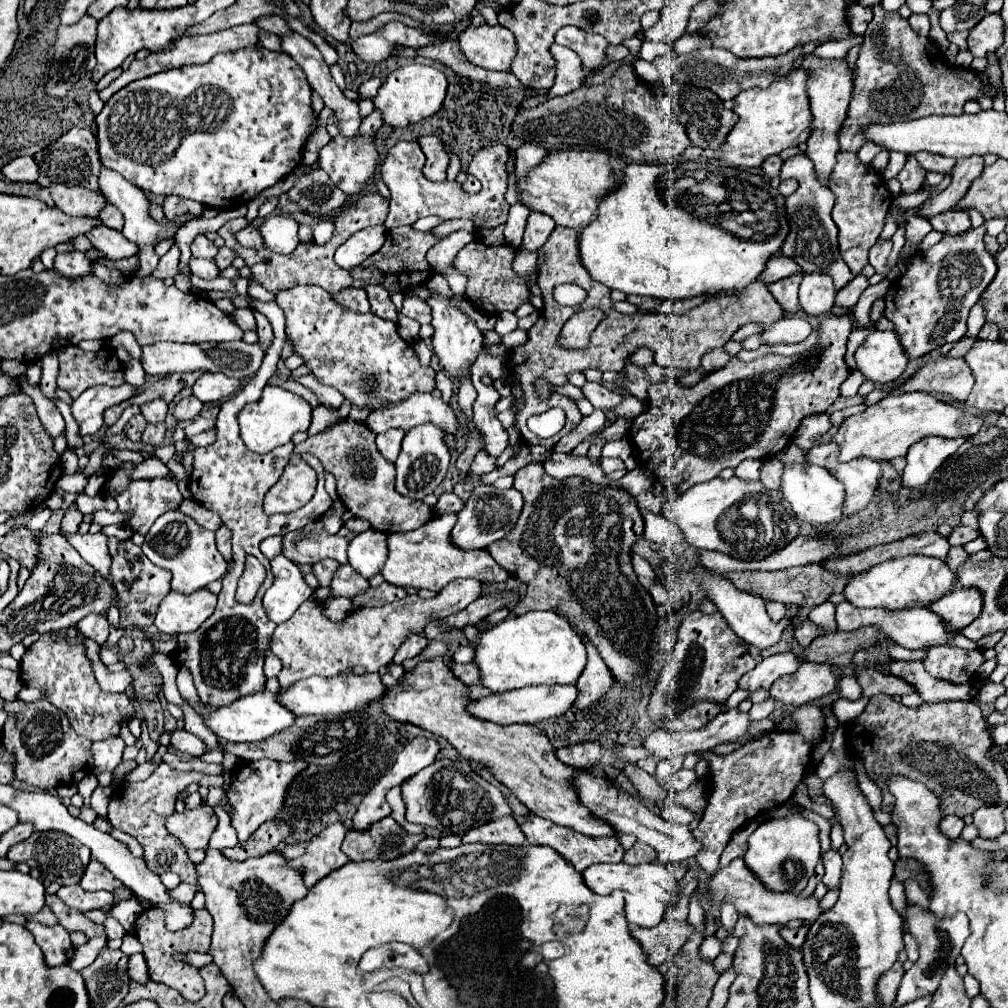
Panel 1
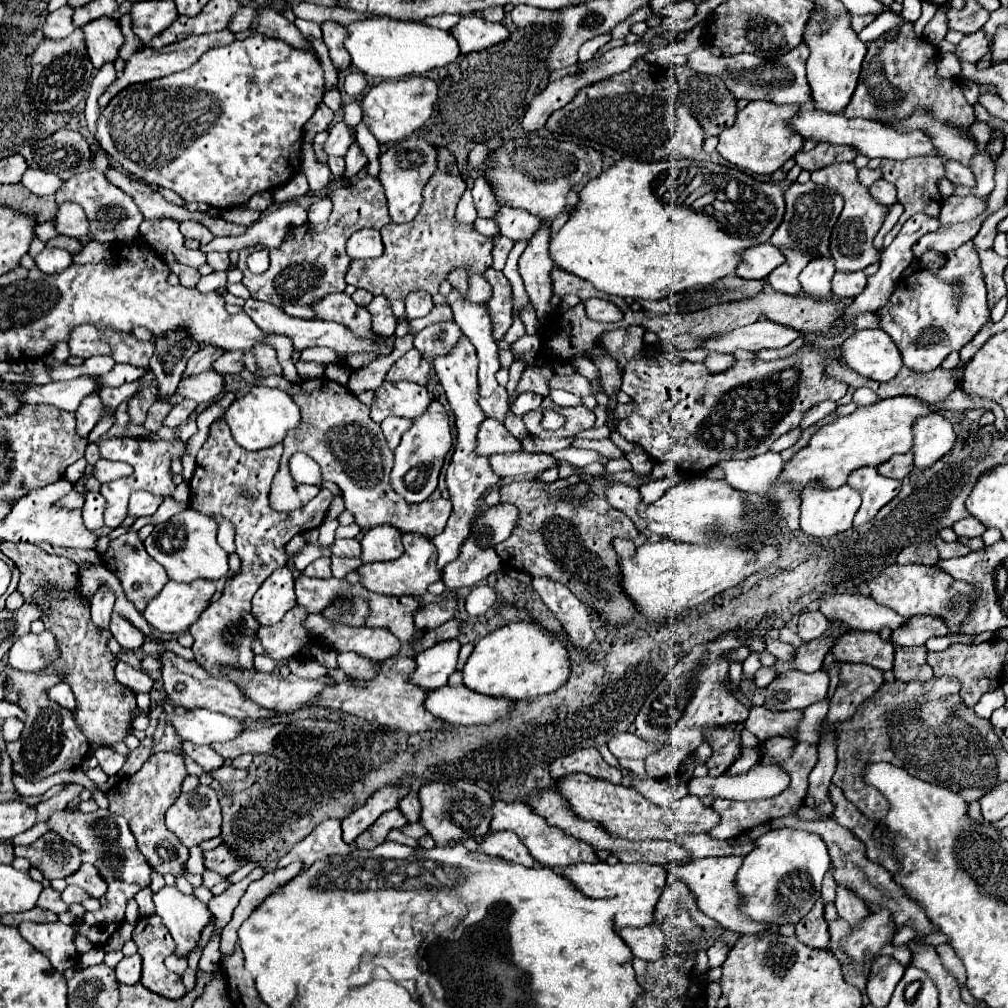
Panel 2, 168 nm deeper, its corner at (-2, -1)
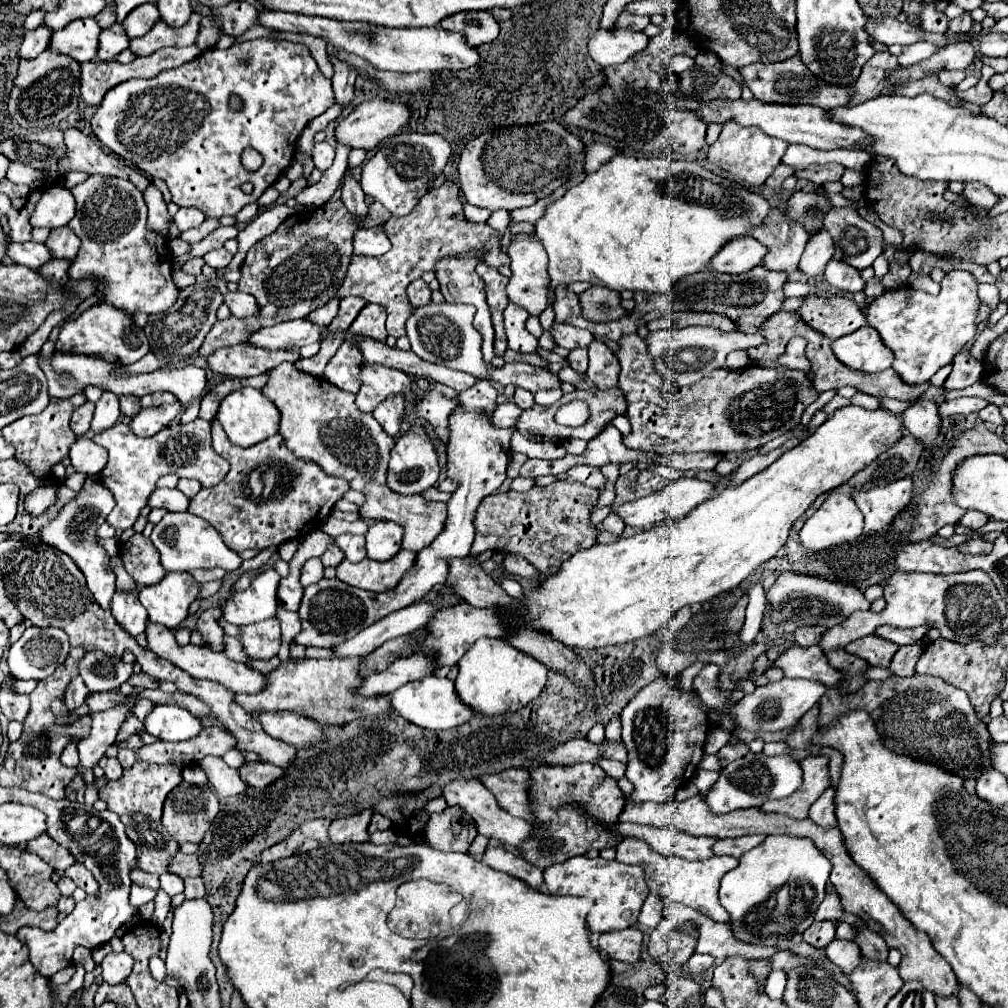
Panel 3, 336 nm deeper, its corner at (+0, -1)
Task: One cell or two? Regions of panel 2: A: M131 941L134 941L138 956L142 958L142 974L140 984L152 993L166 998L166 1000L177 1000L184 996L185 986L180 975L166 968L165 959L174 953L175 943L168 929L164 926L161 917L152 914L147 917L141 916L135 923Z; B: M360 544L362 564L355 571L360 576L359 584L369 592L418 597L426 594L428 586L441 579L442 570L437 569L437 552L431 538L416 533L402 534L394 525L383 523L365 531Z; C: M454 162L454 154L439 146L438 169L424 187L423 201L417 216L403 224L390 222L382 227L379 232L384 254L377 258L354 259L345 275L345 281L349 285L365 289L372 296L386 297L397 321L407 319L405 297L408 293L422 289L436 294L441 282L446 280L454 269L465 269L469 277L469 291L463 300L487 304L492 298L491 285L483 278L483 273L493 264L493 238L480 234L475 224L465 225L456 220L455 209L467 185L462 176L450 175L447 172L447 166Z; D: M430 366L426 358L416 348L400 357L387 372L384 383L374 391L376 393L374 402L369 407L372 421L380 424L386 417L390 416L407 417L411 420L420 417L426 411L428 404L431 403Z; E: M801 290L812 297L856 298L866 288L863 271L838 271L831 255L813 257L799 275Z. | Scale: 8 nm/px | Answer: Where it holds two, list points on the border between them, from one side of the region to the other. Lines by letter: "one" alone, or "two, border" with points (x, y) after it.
A: one
B: two, border (403, 534), (400, 538), (403, 553), (397, 558), (385, 561), (364, 562), (362, 564)
C: one
D: two, border (386, 380), (409, 380), (425, 385), (430, 389)
E: two, border (836, 270), (830, 278), (830, 289), (833, 295)

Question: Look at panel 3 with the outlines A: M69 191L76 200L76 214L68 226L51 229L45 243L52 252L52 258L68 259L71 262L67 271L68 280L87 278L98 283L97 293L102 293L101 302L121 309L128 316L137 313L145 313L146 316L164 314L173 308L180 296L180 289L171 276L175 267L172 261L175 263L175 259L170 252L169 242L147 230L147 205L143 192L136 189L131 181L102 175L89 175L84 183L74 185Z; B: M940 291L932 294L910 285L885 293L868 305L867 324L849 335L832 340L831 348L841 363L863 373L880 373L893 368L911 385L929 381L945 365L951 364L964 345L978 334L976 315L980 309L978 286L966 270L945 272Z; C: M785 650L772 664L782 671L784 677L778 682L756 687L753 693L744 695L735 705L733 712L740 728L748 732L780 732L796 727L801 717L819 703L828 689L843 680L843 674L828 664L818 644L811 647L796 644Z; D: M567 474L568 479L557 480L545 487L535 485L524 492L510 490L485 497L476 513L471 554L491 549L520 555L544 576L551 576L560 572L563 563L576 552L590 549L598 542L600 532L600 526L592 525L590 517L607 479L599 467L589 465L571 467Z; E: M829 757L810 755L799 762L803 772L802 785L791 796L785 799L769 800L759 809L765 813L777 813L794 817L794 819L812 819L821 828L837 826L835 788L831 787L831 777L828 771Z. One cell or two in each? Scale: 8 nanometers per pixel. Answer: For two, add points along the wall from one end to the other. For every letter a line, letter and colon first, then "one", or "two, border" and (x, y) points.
A: two, border (67, 227), (80, 241), (72, 262)
B: two, border (867, 324), (878, 333), (881, 340), (891, 350), (893, 354), (892, 367)
C: two, border (784, 677), (818, 680), (828, 688)
D: two, border (569, 478), (574, 478), (587, 486), (594, 487), (598, 492)
E: two, border (830, 787), (809, 807), (808, 817)

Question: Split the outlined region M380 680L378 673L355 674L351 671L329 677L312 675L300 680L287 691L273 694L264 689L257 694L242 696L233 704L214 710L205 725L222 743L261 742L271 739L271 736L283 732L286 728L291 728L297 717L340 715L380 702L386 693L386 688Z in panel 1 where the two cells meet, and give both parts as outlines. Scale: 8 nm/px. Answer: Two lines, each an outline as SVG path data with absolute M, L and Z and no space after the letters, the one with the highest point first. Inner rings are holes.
M351 671L329 677L312 675L305 680L300 680L287 691L280 691L279 700L283 701L297 717L303 715L340 715L357 709L365 709L370 704L380 702L386 693L386 688L380 680L378 673L355 674Z
M264 689L263 692L242 696L233 704L214 710L205 725L222 743L252 743L271 739L271 736L291 728L296 719L296 714L279 700L279 693L273 694Z

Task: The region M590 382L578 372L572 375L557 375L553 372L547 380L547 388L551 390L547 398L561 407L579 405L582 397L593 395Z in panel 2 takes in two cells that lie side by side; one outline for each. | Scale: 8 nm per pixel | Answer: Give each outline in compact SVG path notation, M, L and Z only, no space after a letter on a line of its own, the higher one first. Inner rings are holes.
M553 372L551 378L547 380L547 388L550 390L561 389L582 398L585 395L593 395L590 382L578 372L572 373L572 375L557 375Z
M561 389L551 390L547 398L561 407L581 404L581 397L574 396L573 393Z

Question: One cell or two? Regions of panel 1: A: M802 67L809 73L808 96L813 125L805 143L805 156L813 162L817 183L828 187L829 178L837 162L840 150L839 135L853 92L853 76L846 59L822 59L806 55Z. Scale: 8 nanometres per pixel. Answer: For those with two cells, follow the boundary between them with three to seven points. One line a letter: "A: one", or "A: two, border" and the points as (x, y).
A: one

